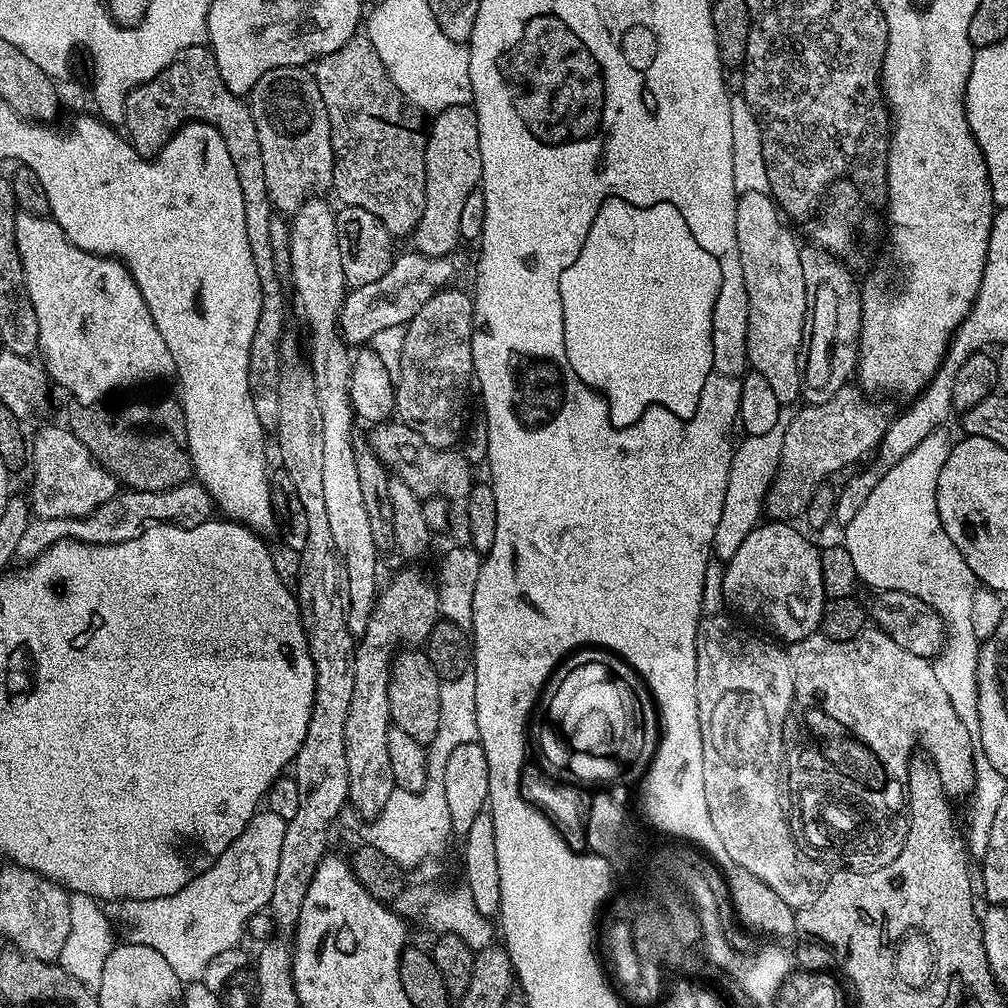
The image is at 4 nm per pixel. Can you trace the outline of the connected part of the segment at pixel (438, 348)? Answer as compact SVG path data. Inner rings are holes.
M453 286L445 287L435 292L414 314L412 321L404 329L404 345L400 359L400 372L394 378L396 393L395 415L403 423L417 431L430 446L451 449L461 439L466 428L464 407L468 404L468 387L473 387L474 373L472 371L472 319L475 310L472 308L473 297L459 292Z

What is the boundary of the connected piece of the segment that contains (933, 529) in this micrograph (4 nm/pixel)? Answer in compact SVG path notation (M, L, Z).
M943 426L934 430L914 447L910 454L890 467L878 482L878 486L870 491L870 496L859 507L854 518L843 525L842 547L850 554L850 562L854 562L856 578L861 585L869 584L870 587L876 588L872 590L880 592L905 592L914 594L914 598L922 598L926 606L930 606L944 619L945 625L956 624L956 636L967 638L960 640L960 644L965 644L974 636L970 616L974 610L974 594L978 590L978 581L968 563L964 561L958 546L954 546L950 534L946 534L936 501L938 478L942 474L942 466L946 466L946 458L950 458L954 443L954 435L952 436L949 428Z

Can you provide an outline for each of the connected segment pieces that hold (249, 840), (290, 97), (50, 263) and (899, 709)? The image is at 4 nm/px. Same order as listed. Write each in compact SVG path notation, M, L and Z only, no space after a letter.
M267 810L257 811L252 821L234 838L234 842L198 878L166 898L126 900L118 921L123 943L151 946L158 950L170 970L182 982L203 981L210 958L218 958L222 950L241 943L244 927L256 911L267 909L274 894L274 878L278 875L278 854L282 854L282 838L286 838L288 821Z
M307 67L275 68L252 87L250 107L254 126L258 130L258 146L262 146L262 170L266 174L266 190L277 213L295 214L313 195L315 188L328 188L332 183L332 143L330 142L330 118L326 114L326 102L318 94L318 82Z
M17 211L14 234L16 235L20 261L24 263L24 277L30 294L30 302L32 303L34 314L38 318L38 342L40 343L38 352L41 357L44 355L44 360L42 359L43 367L55 383L57 380L73 396L71 398L73 401L82 404L96 404L103 401L100 399L103 396L110 395L115 388L128 388L131 384L138 383L139 380L160 380L163 376L171 377L173 375L176 363L170 354L170 346L166 346L166 341L162 338L162 334L158 334L158 330L154 326L154 318L150 318L150 310L146 306L146 302L134 282L134 278L119 260L110 256L98 256L94 252L87 252L78 246L74 246L68 241L63 230L57 226L55 220L51 218L31 216L25 212Z
M876 626L865 627L853 640L831 640L829 636L813 634L789 643L786 651L792 673L799 676L799 681L810 680L815 684L815 688L823 688L823 692L827 692L828 710L833 716L840 717L844 724L855 728L856 732L884 757L888 767L900 770L908 750L916 750L922 746L928 751L925 753L938 770L938 778L942 778L942 786L948 791L949 797L971 797L975 786L977 756L974 751L974 733L958 718L949 695L942 690L941 683L938 682L935 666L929 657L902 650L902 646L894 642L894 638L890 638Z

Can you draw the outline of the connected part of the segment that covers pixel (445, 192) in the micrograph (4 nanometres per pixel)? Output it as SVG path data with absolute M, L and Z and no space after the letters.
M463 104L435 113L426 135L426 206L410 243L424 256L446 256L455 253L456 244L461 243L458 222L462 219L462 205L480 186L482 154L475 107Z

